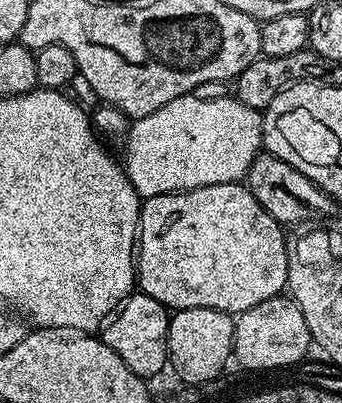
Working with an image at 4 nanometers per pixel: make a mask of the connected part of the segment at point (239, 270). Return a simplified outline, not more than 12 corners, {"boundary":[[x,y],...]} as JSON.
{"boundary":[[243,182],[142,199],[137,286],[232,316],[287,285]]}

